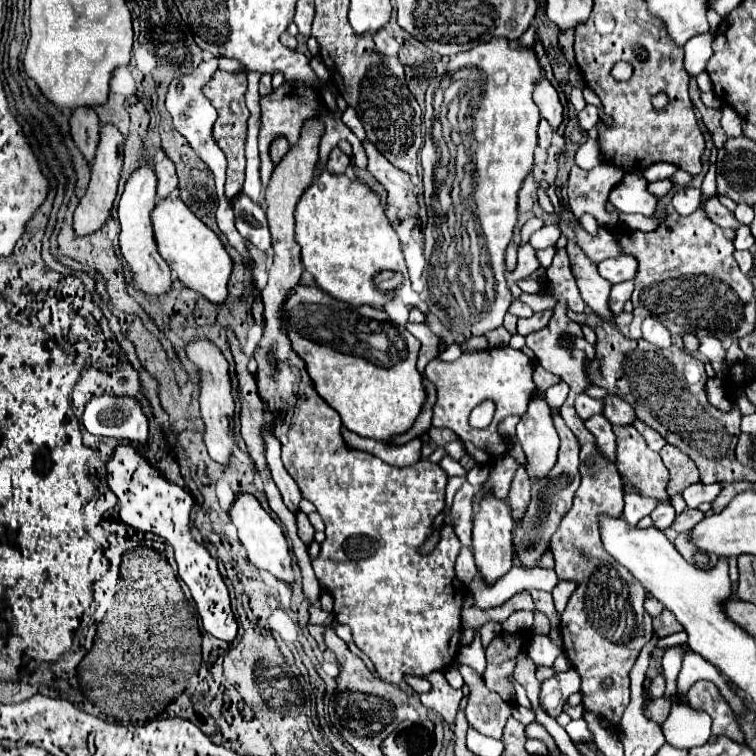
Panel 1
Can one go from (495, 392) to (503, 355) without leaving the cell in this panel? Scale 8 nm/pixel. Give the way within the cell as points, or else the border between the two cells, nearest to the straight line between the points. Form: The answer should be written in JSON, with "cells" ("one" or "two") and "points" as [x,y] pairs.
{"cells":"one","points":[[493,385]]}

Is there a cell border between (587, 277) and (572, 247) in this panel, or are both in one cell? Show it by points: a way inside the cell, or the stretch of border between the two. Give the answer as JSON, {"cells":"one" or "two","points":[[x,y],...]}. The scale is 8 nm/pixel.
{"cells":"one","points":[[575,261]]}

